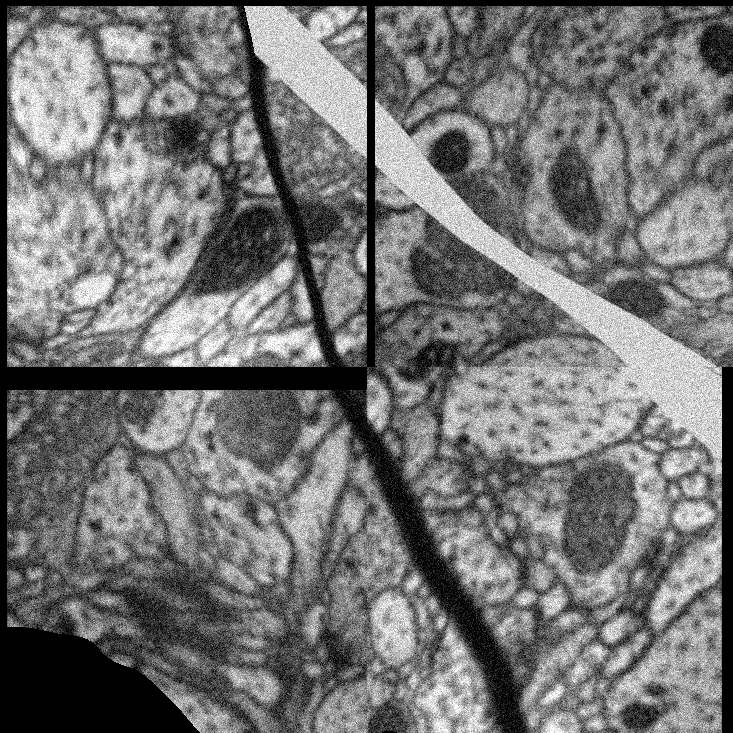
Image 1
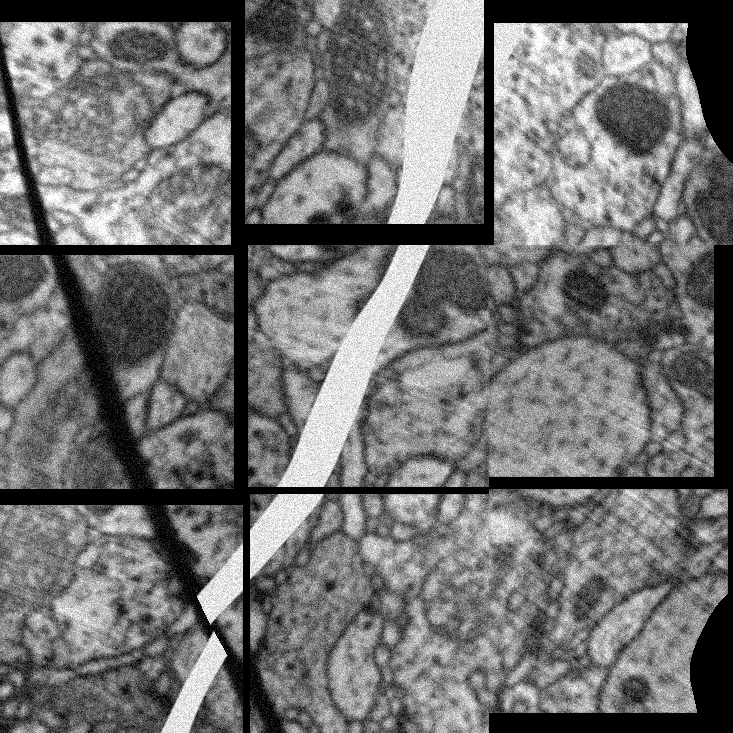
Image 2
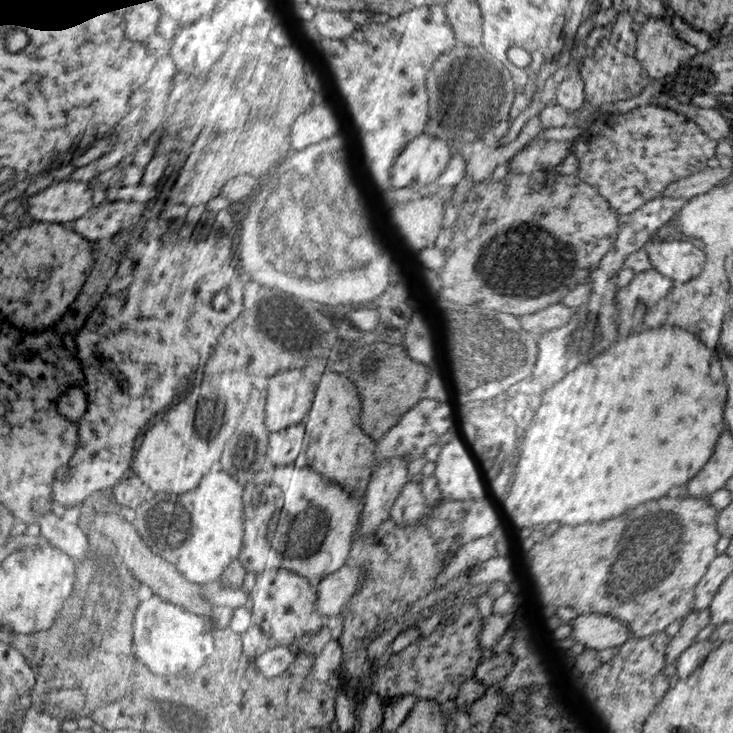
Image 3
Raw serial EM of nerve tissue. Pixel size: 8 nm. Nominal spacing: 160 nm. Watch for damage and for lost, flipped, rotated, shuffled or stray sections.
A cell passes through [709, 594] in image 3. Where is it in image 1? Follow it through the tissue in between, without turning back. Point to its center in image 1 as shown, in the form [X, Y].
[689, 514]

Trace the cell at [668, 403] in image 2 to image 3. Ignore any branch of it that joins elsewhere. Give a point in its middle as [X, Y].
[715, 476]

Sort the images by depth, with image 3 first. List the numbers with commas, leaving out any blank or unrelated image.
3, 1, 2

